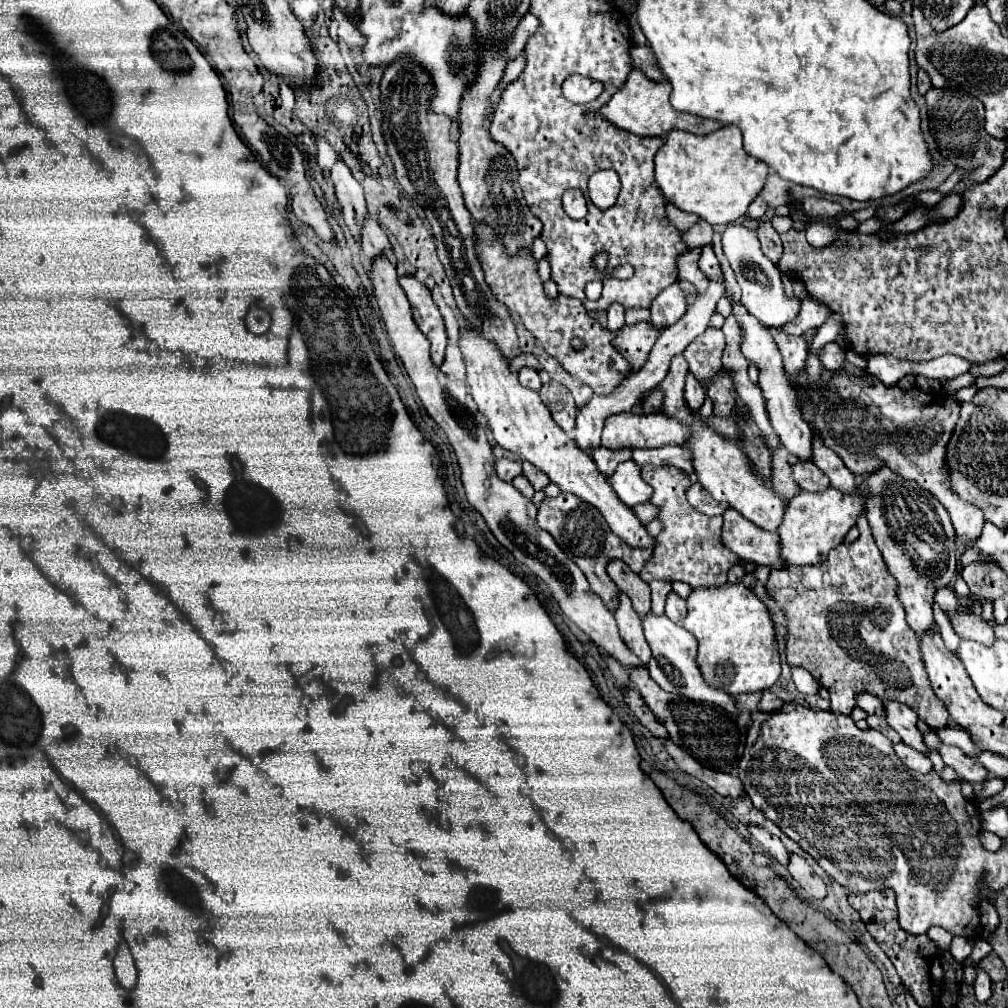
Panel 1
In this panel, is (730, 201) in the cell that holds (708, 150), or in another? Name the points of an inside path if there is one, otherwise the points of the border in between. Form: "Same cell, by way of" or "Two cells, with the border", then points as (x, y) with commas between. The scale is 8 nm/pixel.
Same cell, by way of (713, 178)

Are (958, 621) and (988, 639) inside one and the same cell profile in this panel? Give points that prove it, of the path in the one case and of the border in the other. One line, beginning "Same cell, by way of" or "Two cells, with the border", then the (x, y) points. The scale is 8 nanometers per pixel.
Same cell, by way of (971, 632)

